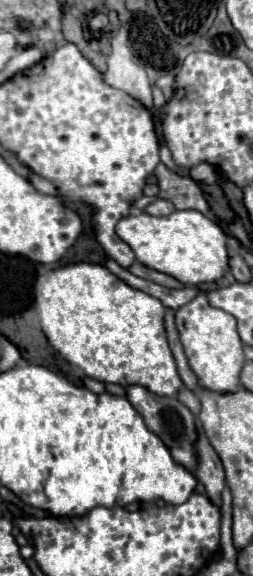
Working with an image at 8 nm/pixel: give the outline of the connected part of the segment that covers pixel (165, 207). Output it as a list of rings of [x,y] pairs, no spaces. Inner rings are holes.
[[[154,200],[152,204],[148,204],[148,208],[144,208],[144,212],[152,216],[168,216],[174,212],[174,204],[168,200]]]

